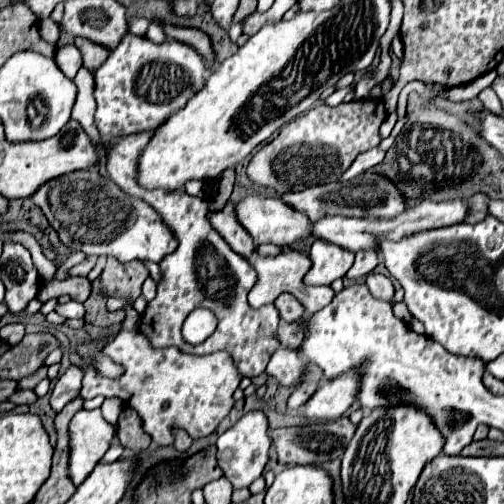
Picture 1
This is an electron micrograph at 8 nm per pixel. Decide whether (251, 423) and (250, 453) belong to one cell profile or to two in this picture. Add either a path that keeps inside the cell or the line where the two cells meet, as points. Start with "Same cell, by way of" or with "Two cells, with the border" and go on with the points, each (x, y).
Same cell, by way of (240, 437), (248, 452)

